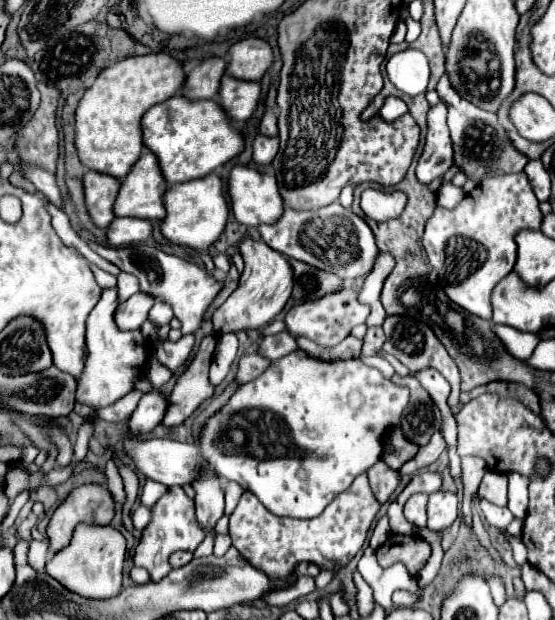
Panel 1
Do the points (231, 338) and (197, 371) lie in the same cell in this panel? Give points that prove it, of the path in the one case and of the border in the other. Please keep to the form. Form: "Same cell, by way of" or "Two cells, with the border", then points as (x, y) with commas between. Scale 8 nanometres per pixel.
Two cells, with the border (216, 386), (214, 383), (211, 383), (211, 380), (209, 379), (209, 371), (212, 360), (214, 359), (215, 349), (218, 343), (217, 335)

